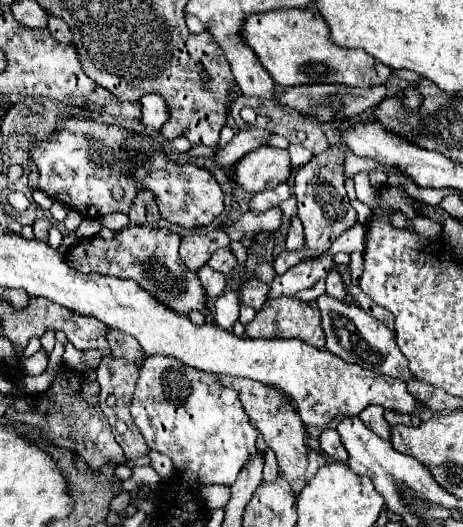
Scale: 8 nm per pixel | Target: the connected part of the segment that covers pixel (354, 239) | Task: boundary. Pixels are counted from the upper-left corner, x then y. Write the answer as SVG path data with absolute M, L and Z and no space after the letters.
M357 224L353 226L351 232L347 230L347 234L341 234L329 252L337 254L337 252L355 252L355 250L365 250L365 226L363 224Z

